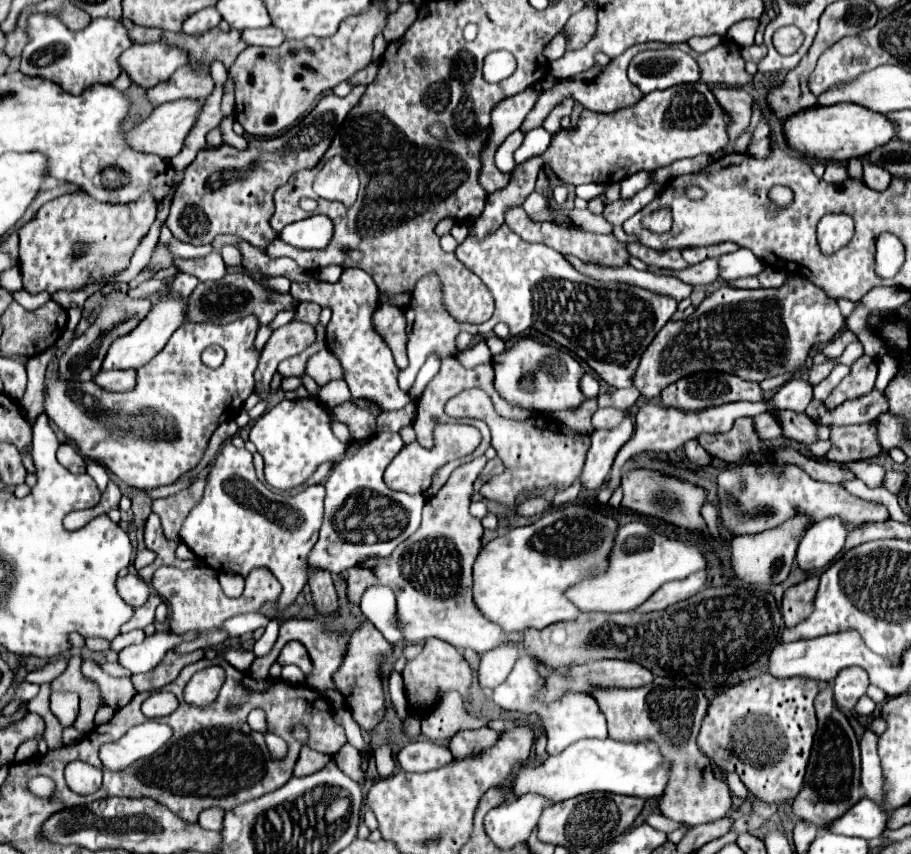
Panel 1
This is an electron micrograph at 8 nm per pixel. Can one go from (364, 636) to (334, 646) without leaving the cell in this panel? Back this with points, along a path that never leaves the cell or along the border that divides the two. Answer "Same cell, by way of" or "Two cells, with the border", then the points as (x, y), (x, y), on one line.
Two cells, with the border (337, 691), (335, 675), (339, 672), (340, 666), (342, 666), (342, 664), (344, 663), (345, 655), (347, 655), (349, 637)

